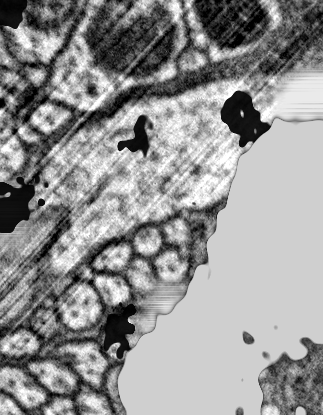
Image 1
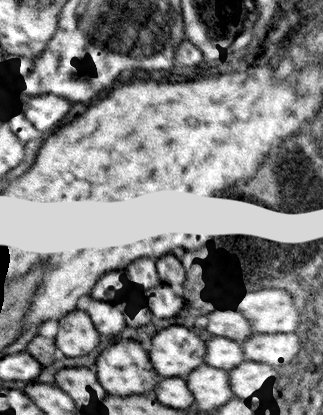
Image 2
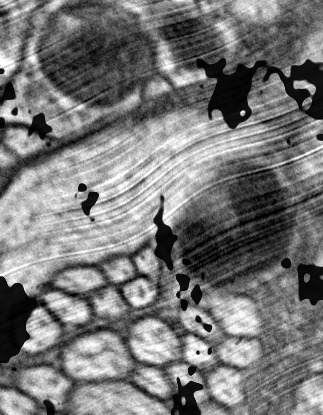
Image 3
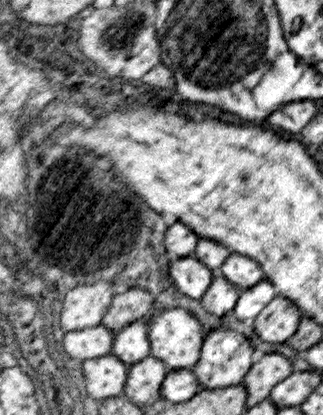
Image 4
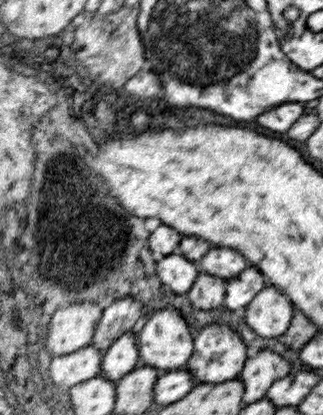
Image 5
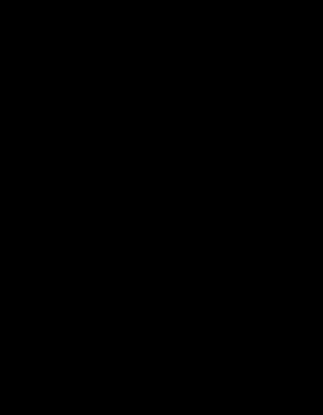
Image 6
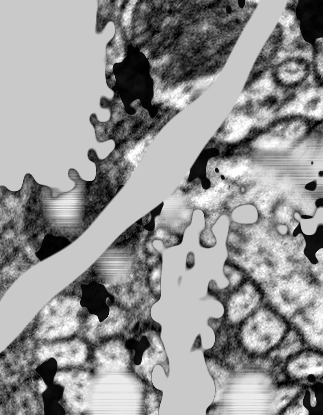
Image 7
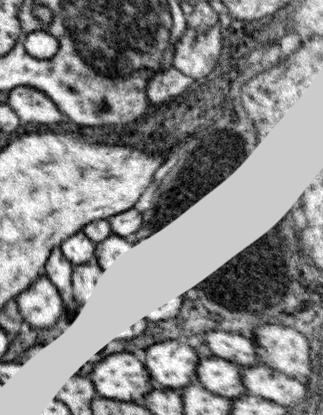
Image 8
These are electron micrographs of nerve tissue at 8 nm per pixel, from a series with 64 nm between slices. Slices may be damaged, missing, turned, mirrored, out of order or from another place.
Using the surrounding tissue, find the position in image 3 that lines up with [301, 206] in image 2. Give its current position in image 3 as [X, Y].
[264, 240]

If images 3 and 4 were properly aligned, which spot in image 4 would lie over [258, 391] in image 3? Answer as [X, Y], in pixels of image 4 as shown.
[73, 382]

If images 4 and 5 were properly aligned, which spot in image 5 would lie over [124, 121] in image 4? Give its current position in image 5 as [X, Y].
[105, 137]

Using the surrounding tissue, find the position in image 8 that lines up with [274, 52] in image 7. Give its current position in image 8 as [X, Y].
[61, 27]

